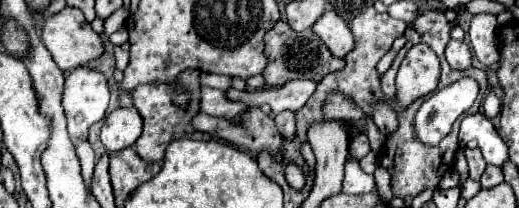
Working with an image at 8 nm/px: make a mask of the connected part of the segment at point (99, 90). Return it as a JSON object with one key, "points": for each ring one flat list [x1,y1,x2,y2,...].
{"points":[[79,66,79,68,71,70,71,74,65,78,63,108,65,108,65,118,67,118,67,130,69,130,71,142,77,150,81,163,81,174,89,191,96,160,93,148,87,142,87,132,89,132,91,124,99,122,105,116,107,104,109,104,109,86,107,86,107,78,103,76,103,72,93,70,89,66]]}

